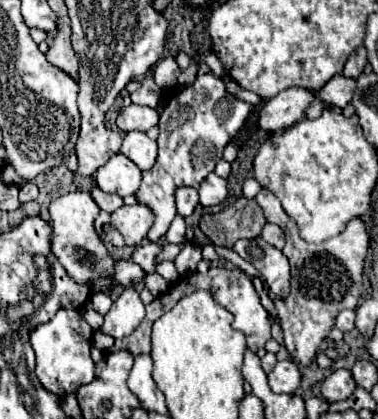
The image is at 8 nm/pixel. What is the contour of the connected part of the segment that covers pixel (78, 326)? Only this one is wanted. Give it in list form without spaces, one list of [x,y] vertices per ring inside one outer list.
[[[75,308],[57,310],[57,314],[47,324],[37,326],[31,332],[31,346],[37,354],[37,378],[41,380],[45,390],[61,398],[65,394],[77,392],[79,386],[93,382],[95,364],[89,354],[91,340],[93,340],[93,328]]]

